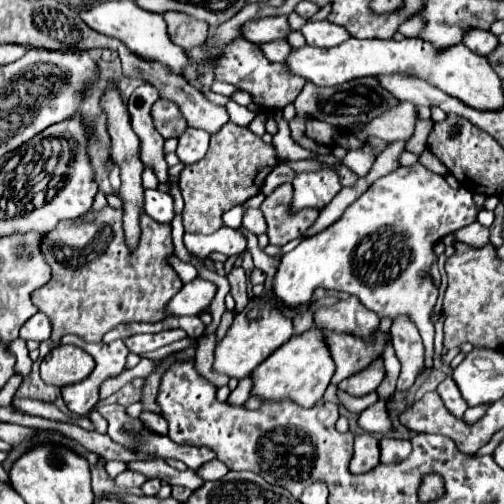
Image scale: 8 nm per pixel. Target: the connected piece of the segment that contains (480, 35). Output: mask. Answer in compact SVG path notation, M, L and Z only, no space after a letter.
M469 28L469 30L465 32L465 36L463 36L463 44L465 44L469 50L473 50L475 54L485 56L485 54L489 54L489 52L499 44L499 40L497 40L497 36L491 34L489 30Z

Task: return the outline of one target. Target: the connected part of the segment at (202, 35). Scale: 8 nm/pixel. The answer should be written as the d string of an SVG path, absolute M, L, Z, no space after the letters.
M167 12L167 14L163 14L163 18L167 22L171 40L177 46L183 46L183 50L203 46L209 40L209 24L207 22L199 22L183 12Z

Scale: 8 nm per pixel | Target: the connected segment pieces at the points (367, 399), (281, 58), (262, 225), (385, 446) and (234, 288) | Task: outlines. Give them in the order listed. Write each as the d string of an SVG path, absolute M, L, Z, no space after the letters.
M337 390L337 398L339 398L339 402L341 402L349 412L361 414L365 408L373 406L373 404L379 400L379 394L377 394L377 392L371 392L371 394L365 394L365 396L357 398L357 396L351 396L351 394L347 394L347 392Z
M279 40L279 42L267 42L267 46L261 46L261 50L271 62L285 62L293 52L293 46L287 40Z
M247 210L245 218L243 218L243 228L253 232L255 236L259 236L259 234L267 232L267 222L259 210Z
M381 438L381 462L383 464L397 464L409 458L411 454L411 442L409 440L393 440L393 438Z
M233 266L231 272L227 274L227 280L229 280L229 284L231 284L231 294L233 294L233 298L235 298L235 312L241 312L241 310L249 304L245 270L243 270L241 266Z

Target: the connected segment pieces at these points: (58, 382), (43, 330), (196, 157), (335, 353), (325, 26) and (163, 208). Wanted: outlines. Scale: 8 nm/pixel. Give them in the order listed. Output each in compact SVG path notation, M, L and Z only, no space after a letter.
M57 346L53 348L41 362L41 378L43 382L65 388L85 380L95 368L95 360L75 348L75 346Z
M39 312L35 316L31 316L19 330L19 338L37 340L37 342L49 340L49 334L51 334L51 324L49 324L47 316L43 316Z
M187 128L181 136L179 136L179 146L177 146L177 156L183 164L195 164L199 162L207 148L209 148L209 140L211 134L199 128Z
M321 328L321 332L335 362L335 374L331 384L339 384L351 374L363 370L371 360L383 354L387 344L391 344L391 334L381 330L375 330L375 334L369 340L359 338L355 334L335 332L329 328Z
M329 20L307 22L301 28L301 34L305 36L309 46L321 46L321 48L339 46L349 38L349 32L343 26L337 26L337 24L329 22Z
M145 190L145 212L157 222L173 220L173 196L161 190Z

